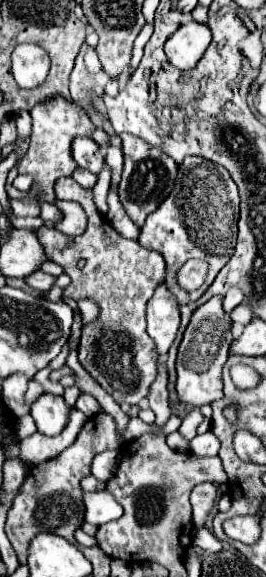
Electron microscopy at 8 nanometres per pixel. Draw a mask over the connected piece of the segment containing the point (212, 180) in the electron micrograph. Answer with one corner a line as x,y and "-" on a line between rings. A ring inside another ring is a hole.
189,156
181,166
175,180
173,192
167,200
147,216
147,224
141,228
139,242
150,250
162,254
167,268
166,285
176,296
177,302
195,302
215,280
217,272
229,262
237,242
237,220
239,220
239,194
229,172
199,156
-
191,258
203,258
209,262
209,274
205,284
195,292
179,290
176,276
182,265

